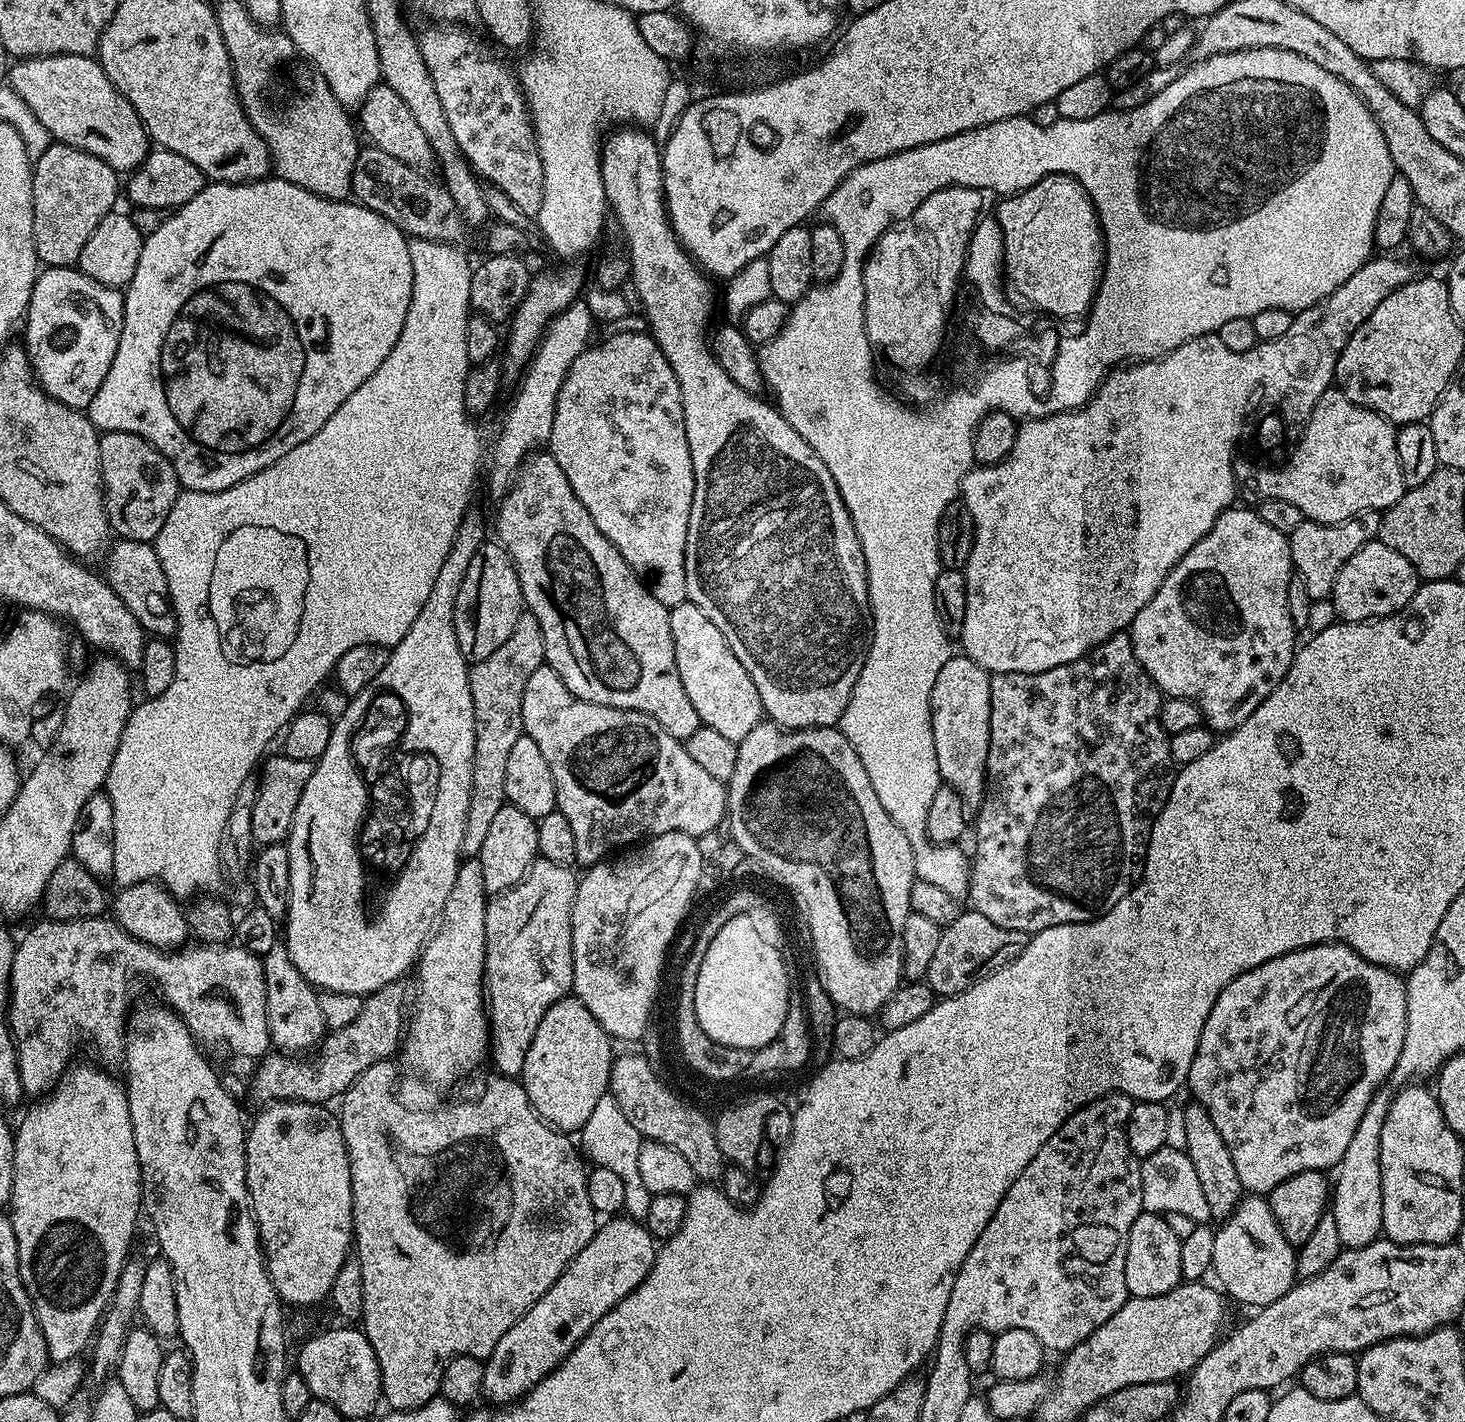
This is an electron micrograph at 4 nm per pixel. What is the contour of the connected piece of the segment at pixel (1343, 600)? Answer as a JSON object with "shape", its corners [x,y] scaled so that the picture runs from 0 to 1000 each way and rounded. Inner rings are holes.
{"shape":[[[941,378],[930,383],[924,391],[913,401],[913,406],[911,409],[911,415],[908,421],[912,427],[912,432],[915,437],[928,439],[932,436],[943,436],[945,433],[950,433],[957,429],[965,421],[967,414],[971,409],[967,404],[965,398],[954,390],[954,387],[949,387]]]}

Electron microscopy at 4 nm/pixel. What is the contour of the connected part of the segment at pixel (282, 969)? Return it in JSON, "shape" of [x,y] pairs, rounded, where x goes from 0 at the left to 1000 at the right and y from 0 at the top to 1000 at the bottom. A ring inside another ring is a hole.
{"shape":[[[190,662],[186,665],[180,672],[178,678],[182,691],[182,713],[185,735],[198,741],[215,738],[224,723],[215,694],[203,682],[195,663]]]}

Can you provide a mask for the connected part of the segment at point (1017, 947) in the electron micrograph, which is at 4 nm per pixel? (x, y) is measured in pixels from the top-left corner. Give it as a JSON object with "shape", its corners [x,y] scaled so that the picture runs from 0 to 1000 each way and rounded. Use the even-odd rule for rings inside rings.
{"shape":[[[660,640],[646,648],[644,650],[640,665],[635,674],[635,679],[632,691],[640,701],[653,700],[666,692],[671,686],[674,686],[681,681],[692,677],[699,670],[703,660],[702,656],[695,654],[687,654],[684,651],[678,651],[676,646]],[[655,644],[655,645],[655,645]]]}

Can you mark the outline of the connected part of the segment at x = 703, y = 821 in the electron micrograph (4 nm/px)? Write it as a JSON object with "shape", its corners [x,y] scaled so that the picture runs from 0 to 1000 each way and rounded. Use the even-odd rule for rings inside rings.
{"shape":[[[369,468],[367,471],[365,471],[365,474],[362,474],[362,477],[359,480],[358,487],[356,488],[356,505],[358,508],[357,517],[365,519],[365,522],[367,522],[367,527],[370,527],[370,531],[373,532],[373,536],[375,538],[375,544],[378,544],[380,568],[384,572],[386,572],[386,576],[388,577],[389,581],[392,584],[393,608],[395,610],[397,609],[397,611],[401,612],[405,608],[414,605],[416,603],[420,601],[417,601],[417,599],[420,599],[423,596],[427,596],[428,594],[436,594],[446,588],[451,588],[455,585],[465,585],[469,588],[476,589],[483,585],[489,584],[492,582],[491,579],[493,579],[496,574],[495,549],[482,544],[482,541],[479,541],[479,539],[476,539],[476,536],[474,536],[474,533],[471,533],[471,530],[468,530],[466,523],[460,520],[457,516],[455,516],[455,513],[452,513],[452,511],[449,511],[449,508],[446,508],[446,505],[429,498],[417,498],[396,492],[389,485],[386,485],[382,475],[373,468]]]}

